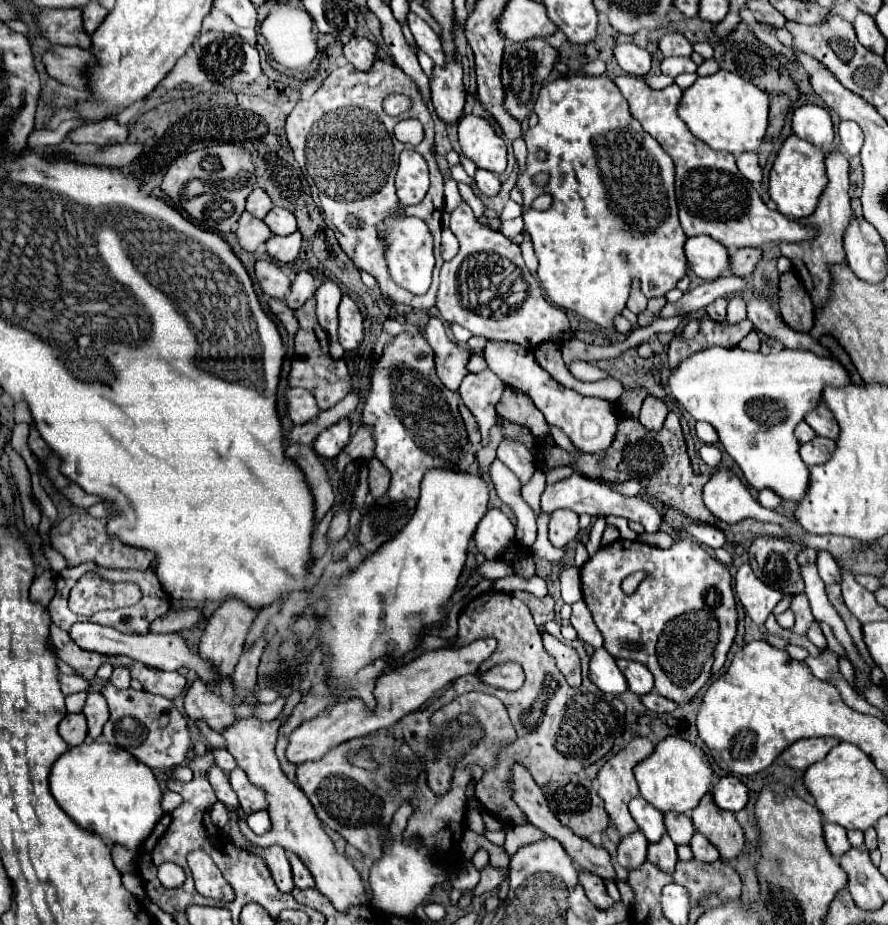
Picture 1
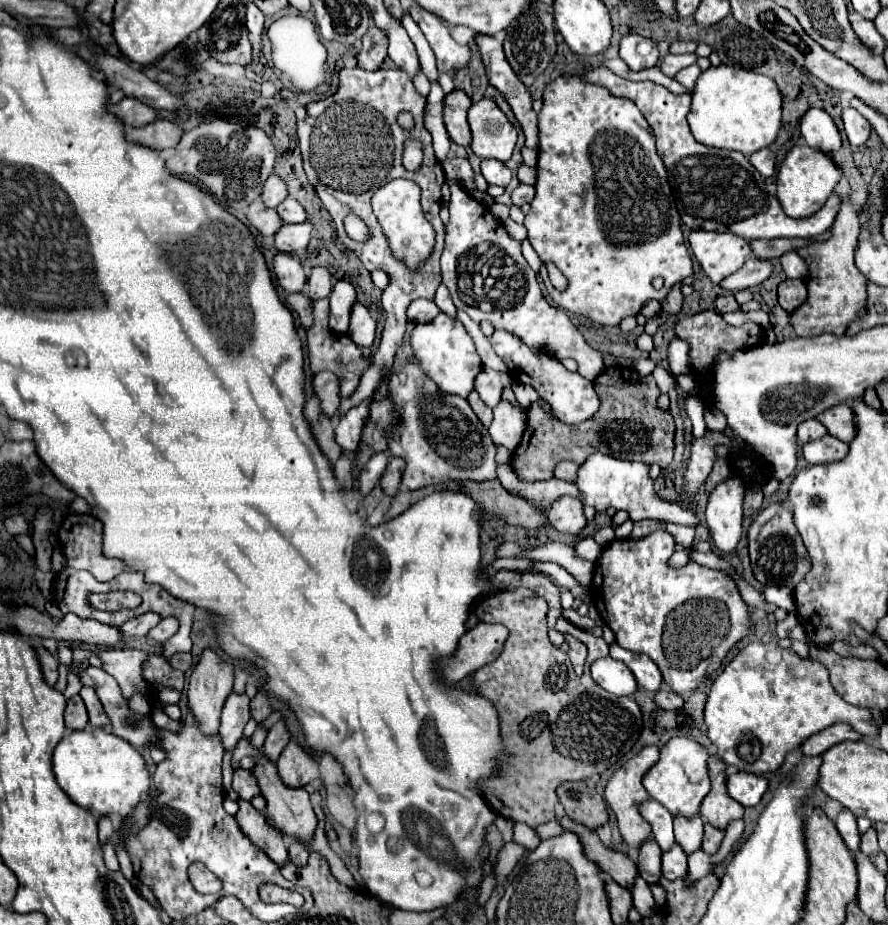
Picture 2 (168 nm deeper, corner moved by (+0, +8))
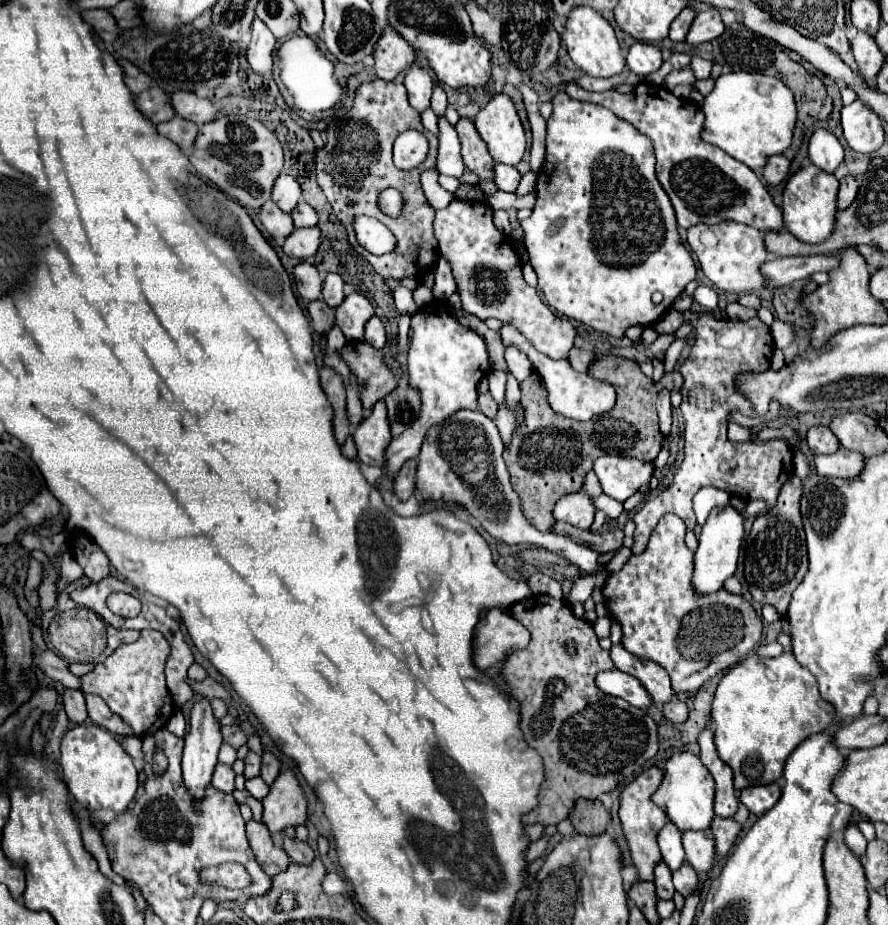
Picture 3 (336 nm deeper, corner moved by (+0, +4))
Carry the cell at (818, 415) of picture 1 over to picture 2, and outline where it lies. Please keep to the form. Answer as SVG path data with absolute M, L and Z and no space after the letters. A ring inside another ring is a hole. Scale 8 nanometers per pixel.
M847 403L823 411L817 419L827 427L833 437L843 439L845 443L851 443L851 439L855 437L855 415Z

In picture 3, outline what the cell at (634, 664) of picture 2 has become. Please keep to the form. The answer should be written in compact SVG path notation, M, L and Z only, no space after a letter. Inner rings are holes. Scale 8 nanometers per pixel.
M621 643L611 647L611 659L619 671L625 671L641 681L641 685L651 695L653 703L663 705L673 697L669 675L661 665L631 655L629 651L625 651L625 647Z

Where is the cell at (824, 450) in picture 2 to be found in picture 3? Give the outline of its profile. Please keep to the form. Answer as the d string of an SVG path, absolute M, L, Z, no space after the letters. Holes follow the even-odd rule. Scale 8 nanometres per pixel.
M839 447L835 453L829 455L815 455L813 463L819 475L827 477L855 477L863 469L863 455L845 447Z

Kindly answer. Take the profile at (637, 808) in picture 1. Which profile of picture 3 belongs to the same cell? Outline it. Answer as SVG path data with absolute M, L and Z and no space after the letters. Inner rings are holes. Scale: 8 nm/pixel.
M667 821L665 827L657 833L657 841L659 841L661 857L669 865L669 869L671 871L679 869L685 861L685 853L681 845L681 831L671 821Z

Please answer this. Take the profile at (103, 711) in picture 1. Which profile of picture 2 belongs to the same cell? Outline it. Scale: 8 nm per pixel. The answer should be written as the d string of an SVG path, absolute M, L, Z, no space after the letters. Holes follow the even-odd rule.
M83 687L79 695L83 697L85 707L89 711L89 723L91 723L91 727L107 727L109 719L107 719L107 713L103 709L103 703L95 695L95 691L91 687Z

